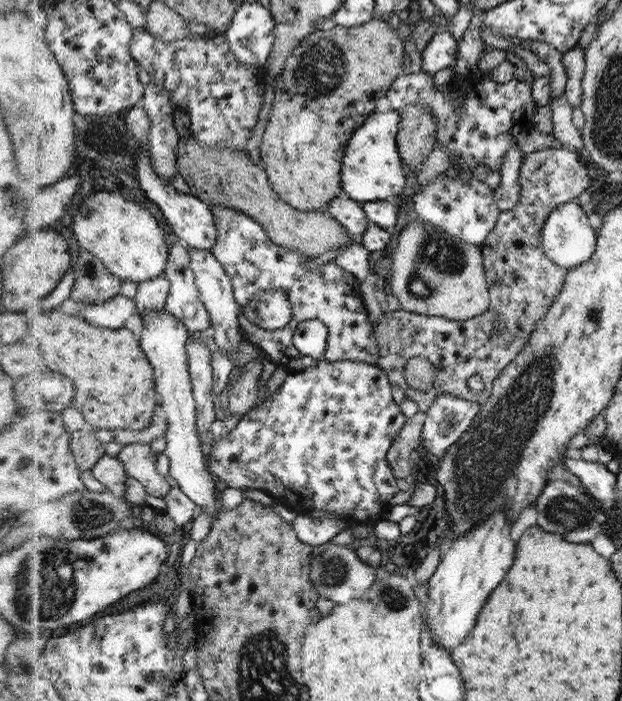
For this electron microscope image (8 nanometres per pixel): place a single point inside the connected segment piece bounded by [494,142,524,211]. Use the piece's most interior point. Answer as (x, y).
(508, 192)

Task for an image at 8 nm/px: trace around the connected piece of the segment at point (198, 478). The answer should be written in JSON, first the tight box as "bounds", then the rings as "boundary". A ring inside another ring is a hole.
{"bounds":[141,308,222,517],"boundary":[[[167,308],[148,311],[143,317],[144,329],[141,345],[153,361],[157,379],[157,391],[160,404],[165,410],[169,422],[164,453],[170,458],[170,474],[180,488],[200,507],[200,514],[212,513],[219,517],[222,510],[220,500],[222,485],[209,469],[208,450],[204,446],[199,432],[198,401],[195,396],[188,343],[192,331],[173,312]]]}

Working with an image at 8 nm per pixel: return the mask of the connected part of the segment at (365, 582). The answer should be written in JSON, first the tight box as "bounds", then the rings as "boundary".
{"bounds":[310,544,377,605],"boundary":[[[332,544],[328,549],[325,549],[310,564],[310,576],[317,587],[318,594],[322,598],[332,600],[340,605],[354,599],[360,599],[377,580],[376,567],[360,560],[356,555],[356,550],[351,550],[346,546],[338,546],[338,544]]]}

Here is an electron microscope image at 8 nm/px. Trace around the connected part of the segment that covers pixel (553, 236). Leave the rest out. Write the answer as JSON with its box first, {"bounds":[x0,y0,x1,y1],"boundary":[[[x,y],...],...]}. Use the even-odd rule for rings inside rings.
{"bounds":[541,201,596,269],"boundary":[[[570,201],[556,207],[546,219],[542,229],[541,247],[546,256],[562,268],[572,269],[592,258],[596,248],[596,232],[588,224],[586,212],[577,201]]]}

